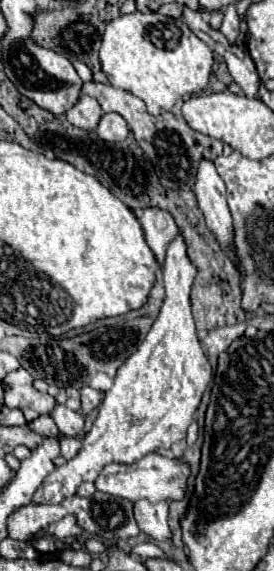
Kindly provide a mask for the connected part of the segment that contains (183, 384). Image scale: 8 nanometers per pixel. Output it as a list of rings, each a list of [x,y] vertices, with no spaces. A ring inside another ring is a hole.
[[[181,232],[173,238],[163,260],[163,282],[167,296],[163,300],[159,318],[149,330],[143,344],[117,370],[111,390],[105,392],[99,414],[91,430],[83,438],[79,454],[57,466],[35,492],[33,502],[59,504],[63,498],[75,496],[81,482],[95,480],[103,466],[111,462],[131,464],[155,452],[157,448],[171,448],[187,436],[187,426],[193,422],[203,392],[213,378],[213,368],[201,342],[197,338],[191,314],[191,286],[197,276],[197,266],[187,256],[187,242]]]

